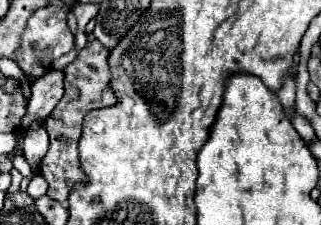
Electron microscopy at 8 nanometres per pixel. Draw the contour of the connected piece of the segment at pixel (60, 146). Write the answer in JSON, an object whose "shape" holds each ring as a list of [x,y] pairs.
{"shape":[[[88,43],[78,57],[64,69],[64,97],[54,107],[52,115],[44,121],[44,127],[50,137],[50,147],[44,159],[40,161],[40,173],[48,181],[48,197],[68,207],[68,195],[78,183],[88,183],[90,179],[84,177],[84,171],[80,169],[80,157],[78,157],[78,141],[82,135],[82,121],[84,115],[92,109],[114,105],[116,95],[110,87],[110,65],[108,65],[108,51],[98,43]]]}

